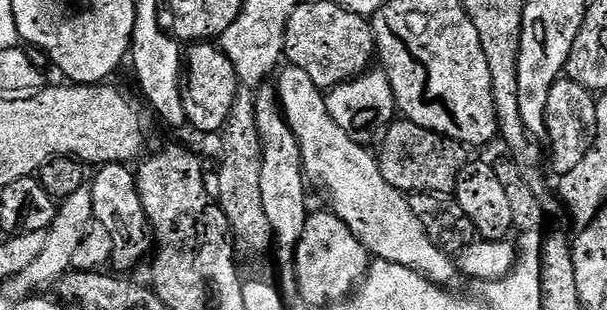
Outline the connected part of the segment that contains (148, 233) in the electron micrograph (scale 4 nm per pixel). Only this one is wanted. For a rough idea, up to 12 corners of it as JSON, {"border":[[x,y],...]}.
{"border":[[122,163],[97,170],[96,221],[112,235],[113,268],[152,249],[138,182]]}

